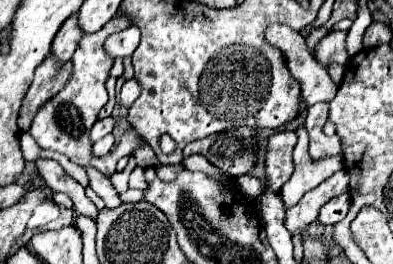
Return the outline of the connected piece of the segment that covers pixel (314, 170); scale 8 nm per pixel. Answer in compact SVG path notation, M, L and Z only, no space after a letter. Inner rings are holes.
M299 125L295 129L297 133L297 145L293 151L293 163L295 163L295 173L291 175L289 183L283 185L281 189L281 199L285 207L293 207L305 193L307 189L313 189L327 177L331 177L335 171L343 167L341 157L325 157L319 161L311 161L307 147L309 147L309 133L305 125Z

